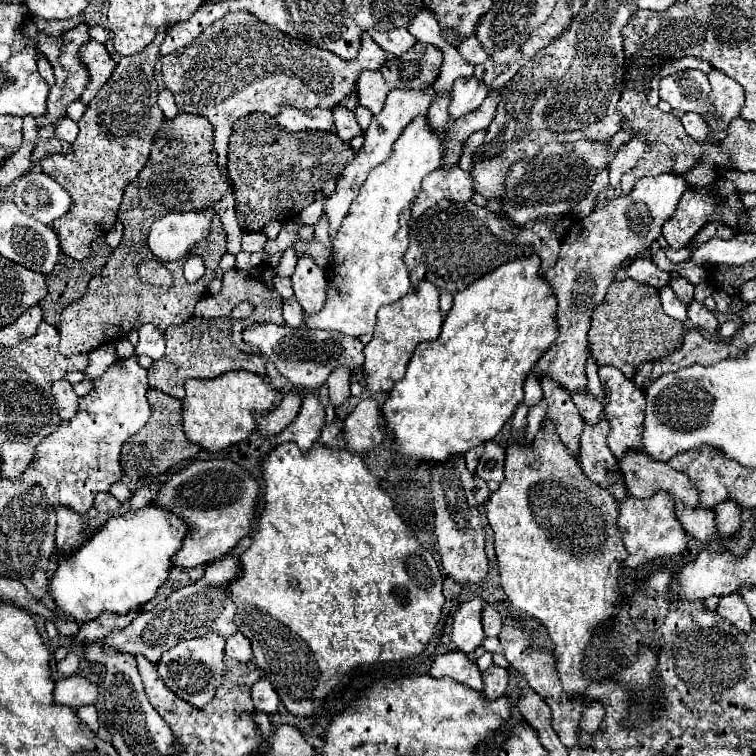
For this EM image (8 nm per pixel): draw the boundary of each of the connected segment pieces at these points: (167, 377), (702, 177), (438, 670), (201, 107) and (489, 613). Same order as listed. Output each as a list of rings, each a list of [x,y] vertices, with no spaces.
[[[190,318],[180,326],[170,326],[164,332],[166,354],[148,368],[150,388],[162,390],[174,398],[184,398],[184,382],[188,378],[216,378],[230,370],[252,370],[264,374],[264,358],[258,354],[244,354],[232,342],[232,318]]]
[[[699,163],[683,175],[684,179],[691,186],[707,186],[716,180],[716,169],[706,163]]]
[[[458,650],[440,654],[430,666],[430,676],[434,676],[434,678],[450,676],[456,682],[462,682],[464,686],[468,686],[472,690],[482,690],[484,688],[476,662],[472,662],[466,654],[462,654]]]
[[[240,12],[240,14],[228,14],[222,20],[208,26],[198,36],[198,40],[194,40],[186,50],[162,56],[162,74],[164,74],[166,88],[176,98],[178,110],[204,116],[214,126],[214,148],[218,152],[218,166],[220,166],[220,172],[229,179],[228,138],[238,118],[252,114],[252,112],[264,112],[264,114],[276,116],[278,106],[284,102],[296,104],[298,108],[314,108],[314,106],[332,108],[344,96],[352,92],[362,70],[378,70],[386,62],[386,52],[382,52],[382,48],[370,36],[362,36],[358,54],[360,56],[356,56],[354,60],[342,60],[340,56],[334,56],[328,50],[320,50],[302,40],[294,40],[282,34],[280,30],[270,28],[268,24],[254,18],[252,14]]]
[[[486,606],[482,610],[482,626],[484,626],[484,634],[486,636],[498,636],[500,630],[502,630],[502,620],[500,620],[500,614],[494,606]]]

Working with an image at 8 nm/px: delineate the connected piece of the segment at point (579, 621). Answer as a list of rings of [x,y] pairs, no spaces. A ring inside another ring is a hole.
[[[544,420],[536,438],[528,444],[524,436],[506,444],[504,480],[498,490],[490,494],[486,502],[486,518],[494,530],[494,548],[498,556],[500,580],[510,602],[524,610],[528,616],[538,618],[550,632],[554,642],[554,656],[562,688],[570,696],[582,694],[590,684],[590,676],[584,674],[584,650],[590,644],[590,632],[604,626],[614,616],[614,604],[622,600],[618,590],[618,568],[628,556],[622,534],[616,526],[618,502],[606,488],[588,480],[578,460],[570,456],[568,448],[558,440],[554,424]]]

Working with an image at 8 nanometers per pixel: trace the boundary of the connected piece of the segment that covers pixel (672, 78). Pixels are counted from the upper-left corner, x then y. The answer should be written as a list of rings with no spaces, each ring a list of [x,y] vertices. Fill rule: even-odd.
[[[680,70],[660,80],[660,98],[668,102],[678,114],[698,112],[706,120],[710,110],[708,92],[708,78],[700,70]]]

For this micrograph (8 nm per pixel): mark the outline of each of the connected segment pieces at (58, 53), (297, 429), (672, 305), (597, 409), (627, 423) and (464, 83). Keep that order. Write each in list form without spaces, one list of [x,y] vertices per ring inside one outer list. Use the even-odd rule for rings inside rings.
[[[80,24],[72,30],[66,30],[62,36],[58,36],[58,40],[46,40],[46,36],[42,36],[42,40],[38,40],[38,50],[46,56],[46,60],[52,64],[54,68],[54,76],[56,76],[56,84],[50,90],[50,98],[48,98],[48,116],[38,120],[38,126],[48,124],[50,120],[56,120],[58,116],[66,114],[66,108],[70,102],[78,100],[80,94],[84,92],[84,88],[90,82],[90,72],[86,68],[86,64],[82,64],[80,60],[80,48],[82,44],[90,42],[90,32],[88,32],[88,24]]]
[[[314,394],[302,398],[302,406],[294,422],[276,436],[276,444],[296,442],[302,450],[308,450],[320,436],[320,428],[326,422],[326,412]]]
[[[660,290],[660,298],[662,298],[662,306],[664,312],[676,320],[686,320],[686,310],[688,306],[684,302],[680,302],[676,298],[676,294],[672,290]]]
[[[586,390],[586,392],[574,392],[572,400],[574,400],[574,404],[578,406],[584,422],[596,424],[596,422],[602,418],[602,404],[600,404],[598,398],[594,398],[588,390]]]
[[[600,366],[598,376],[604,388],[604,416],[610,424],[610,432],[608,432],[610,450],[616,454],[616,458],[624,454],[626,450],[642,450],[640,432],[642,432],[644,410],[646,410],[642,390],[614,366]]]
[[[458,78],[450,92],[448,114],[452,120],[476,110],[488,96],[488,86],[480,84],[476,78]]]

